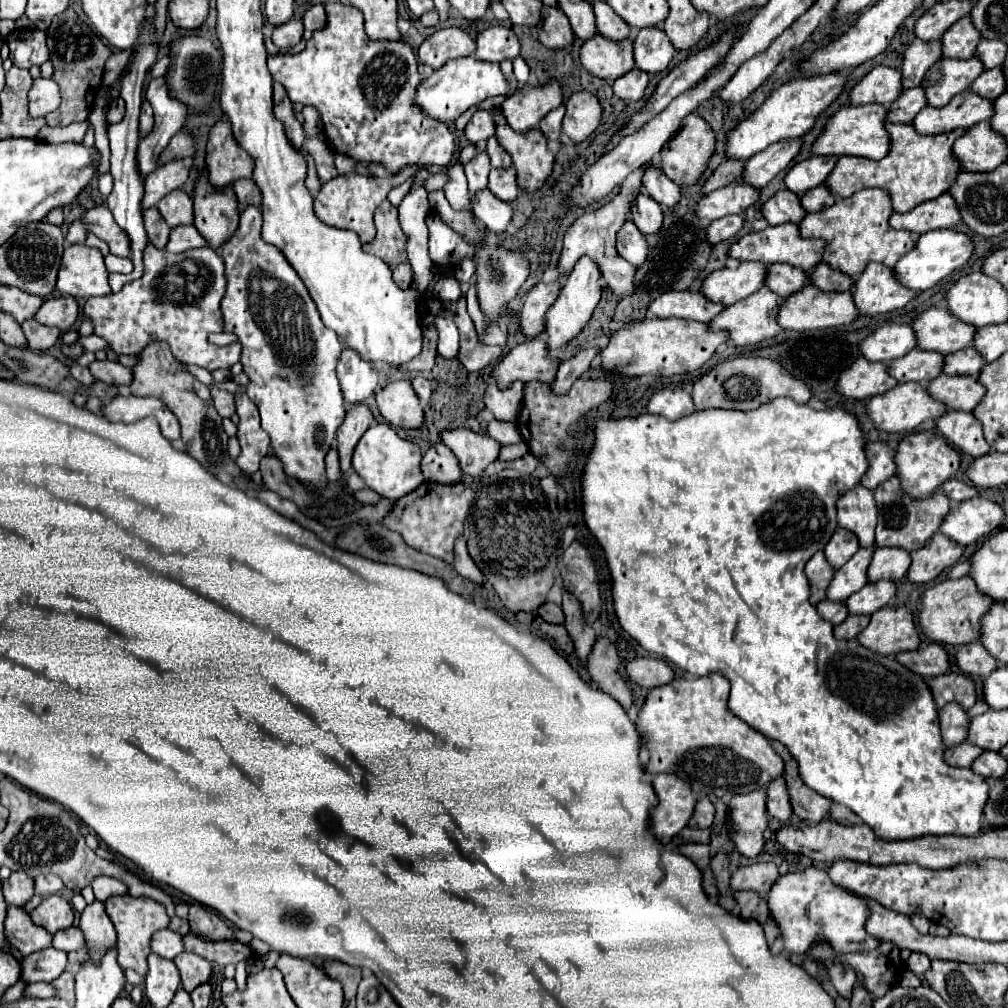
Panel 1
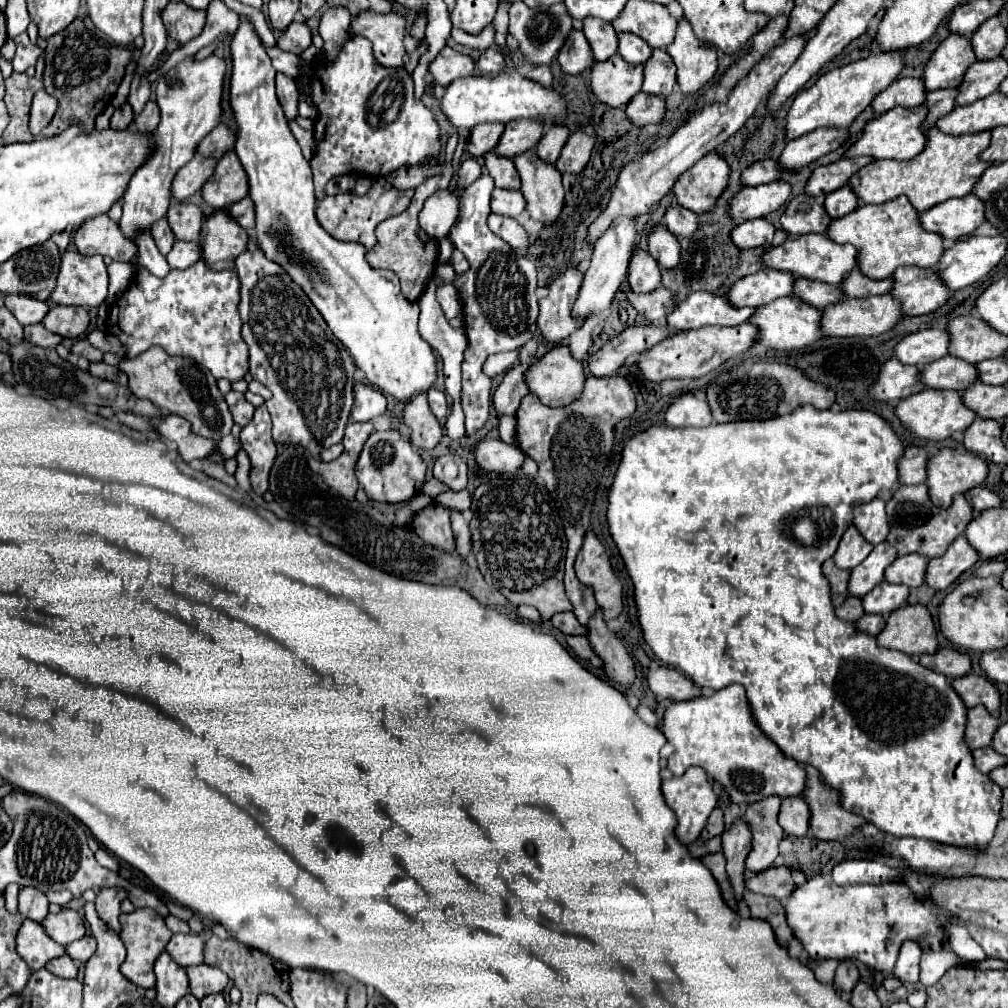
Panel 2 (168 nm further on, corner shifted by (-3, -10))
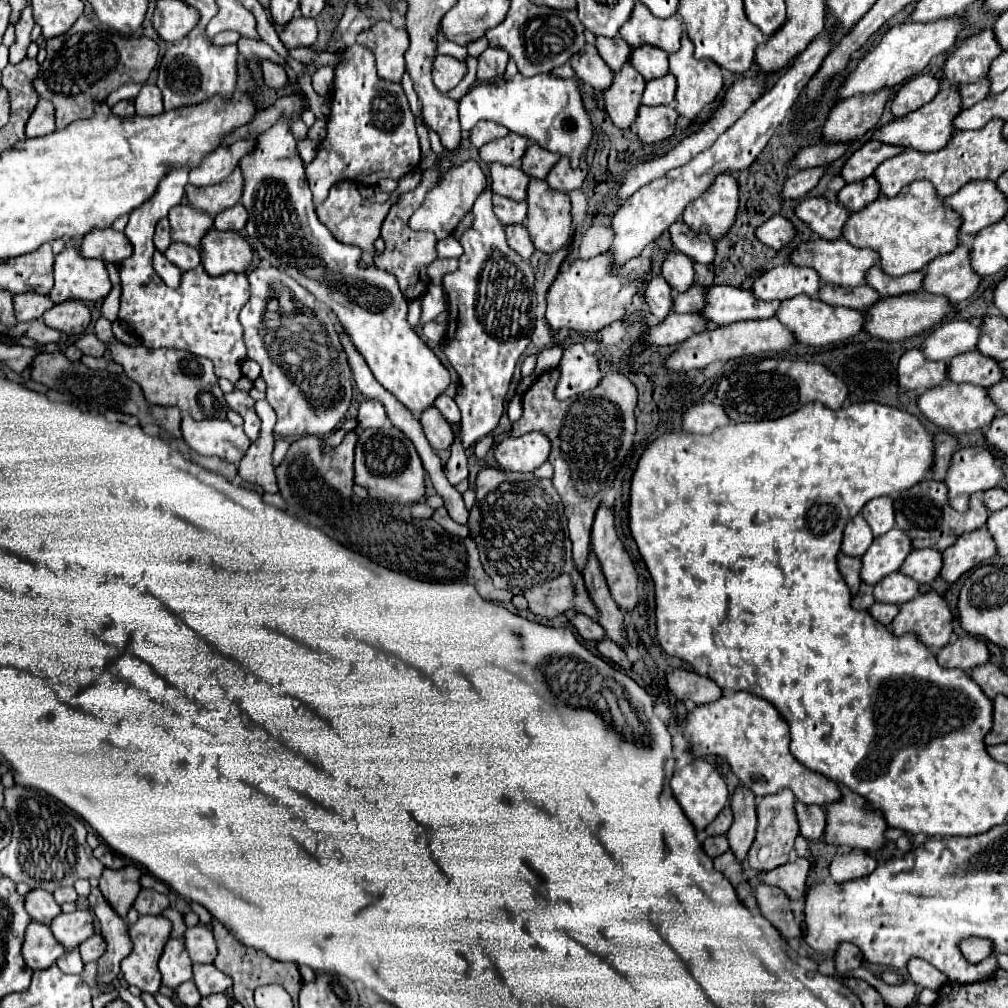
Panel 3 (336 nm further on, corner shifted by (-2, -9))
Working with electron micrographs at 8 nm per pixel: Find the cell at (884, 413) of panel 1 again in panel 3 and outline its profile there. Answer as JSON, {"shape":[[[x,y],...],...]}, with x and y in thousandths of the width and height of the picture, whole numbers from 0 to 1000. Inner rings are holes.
{"shape":[[[938,378],[937,382],[931,382],[927,386],[921,386],[919,390],[915,390],[909,398],[913,410],[927,420],[929,424],[933,424],[935,428],[940,428],[942,432],[952,432],[952,430],[962,430],[968,426],[978,424],[984,414],[988,412],[988,402],[980,396],[978,386],[974,384],[966,384],[962,380],[954,380],[954,382],[944,382],[944,378]]]}

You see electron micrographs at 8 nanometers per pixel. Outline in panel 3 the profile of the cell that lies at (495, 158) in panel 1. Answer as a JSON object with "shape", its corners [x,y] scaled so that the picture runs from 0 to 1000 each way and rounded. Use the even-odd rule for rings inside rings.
{"shape":[[[496,162],[486,164],[486,176],[488,176],[488,189],[512,199],[518,199],[522,195],[522,186],[526,176],[518,172],[516,166],[502,166]]]}

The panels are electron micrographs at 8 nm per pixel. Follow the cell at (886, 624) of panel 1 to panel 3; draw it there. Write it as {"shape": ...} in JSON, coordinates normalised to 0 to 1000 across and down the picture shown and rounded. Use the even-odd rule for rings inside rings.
{"shape":[[[921,586],[917,590],[911,590],[909,594],[893,600],[893,608],[887,612],[883,624],[885,624],[885,628],[889,632],[895,632],[899,628],[907,628],[921,644],[931,646],[942,634],[942,628],[944,628],[944,610],[942,610],[940,600],[937,598],[937,594],[929,586]]]}

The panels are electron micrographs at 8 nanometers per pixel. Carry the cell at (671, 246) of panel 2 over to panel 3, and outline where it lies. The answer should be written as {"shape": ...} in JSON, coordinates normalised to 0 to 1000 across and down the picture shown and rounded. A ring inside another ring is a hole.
{"shape":[[[665,247],[657,261],[657,273],[671,289],[683,287],[688,279],[688,267],[685,255],[679,255],[671,247]]]}

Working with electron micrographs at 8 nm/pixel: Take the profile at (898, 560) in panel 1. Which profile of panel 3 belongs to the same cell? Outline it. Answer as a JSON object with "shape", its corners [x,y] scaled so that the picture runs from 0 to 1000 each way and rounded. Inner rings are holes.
{"shape":[[[927,545],[905,547],[895,559],[893,566],[911,578],[925,578],[935,564],[935,549]]]}

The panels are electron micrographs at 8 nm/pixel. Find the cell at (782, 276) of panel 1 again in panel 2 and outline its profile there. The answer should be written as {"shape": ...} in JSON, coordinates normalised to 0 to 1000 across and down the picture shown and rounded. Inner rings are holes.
{"shape":[[[791,276],[789,278],[787,292],[791,296],[795,296],[797,300],[809,304],[809,306],[818,306],[818,304],[828,302],[834,296],[838,296],[834,284],[826,284],[826,282],[811,280],[811,278],[801,278],[801,276]]]}

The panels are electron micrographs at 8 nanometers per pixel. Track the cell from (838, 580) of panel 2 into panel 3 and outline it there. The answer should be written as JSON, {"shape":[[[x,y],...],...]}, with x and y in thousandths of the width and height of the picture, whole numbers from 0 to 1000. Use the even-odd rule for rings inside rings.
{"shape":[[[831,549],[831,566],[845,588],[851,588],[851,582],[853,582],[853,563],[855,563],[853,555],[837,553],[835,549]]]}

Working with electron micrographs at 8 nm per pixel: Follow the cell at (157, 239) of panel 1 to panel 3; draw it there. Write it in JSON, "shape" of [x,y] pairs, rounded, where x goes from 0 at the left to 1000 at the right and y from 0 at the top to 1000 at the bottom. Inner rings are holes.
{"shape":[[[159,217],[155,223],[155,231],[153,231],[153,243],[157,249],[165,249],[169,243],[169,223],[167,217]]]}

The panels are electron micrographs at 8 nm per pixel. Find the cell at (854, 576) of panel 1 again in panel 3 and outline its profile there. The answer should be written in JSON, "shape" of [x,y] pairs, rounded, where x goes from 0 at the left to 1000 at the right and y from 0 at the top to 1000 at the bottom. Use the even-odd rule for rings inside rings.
{"shape":[[[891,523],[883,525],[883,529],[877,529],[875,533],[869,533],[855,553],[855,578],[869,580],[875,572],[891,566],[903,547],[903,535]]]}

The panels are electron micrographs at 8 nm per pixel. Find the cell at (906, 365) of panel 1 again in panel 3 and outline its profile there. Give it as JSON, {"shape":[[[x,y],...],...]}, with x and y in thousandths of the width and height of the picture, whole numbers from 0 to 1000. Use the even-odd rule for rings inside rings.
{"shape":[[[958,348],[940,360],[940,376],[944,380],[964,380],[980,386],[994,376],[994,370],[986,356],[970,348]]]}

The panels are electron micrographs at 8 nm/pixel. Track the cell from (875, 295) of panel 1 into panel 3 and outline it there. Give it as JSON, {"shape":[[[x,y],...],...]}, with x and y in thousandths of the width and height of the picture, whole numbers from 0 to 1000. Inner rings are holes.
{"shape":[[[950,243],[944,251],[923,259],[917,267],[915,287],[925,293],[935,293],[942,301],[960,297],[972,281],[972,275],[962,267],[960,251],[960,245]]]}

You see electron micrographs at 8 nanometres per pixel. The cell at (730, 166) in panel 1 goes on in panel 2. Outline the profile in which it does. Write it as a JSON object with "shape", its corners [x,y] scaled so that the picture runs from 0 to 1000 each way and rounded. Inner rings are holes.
{"shape":[[[755,159],[755,161],[749,161],[747,165],[743,165],[737,171],[735,179],[739,185],[753,185],[753,183],[763,183],[767,179],[775,179],[777,175],[779,175],[779,171],[771,159]]]}

